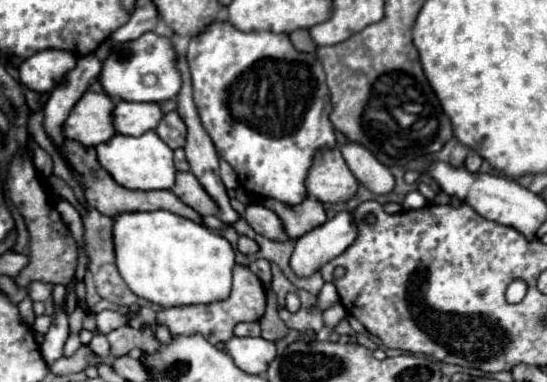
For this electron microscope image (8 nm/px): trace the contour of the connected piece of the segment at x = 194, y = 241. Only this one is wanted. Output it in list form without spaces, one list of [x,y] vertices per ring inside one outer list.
[[[170,211],[122,213],[114,221],[116,265],[126,285],[160,307],[184,307],[228,299],[236,255],[218,233]]]

